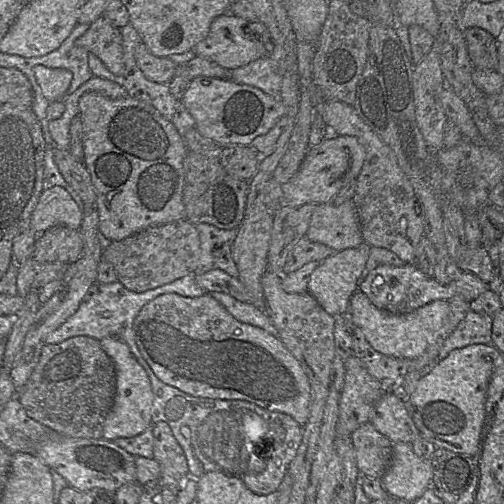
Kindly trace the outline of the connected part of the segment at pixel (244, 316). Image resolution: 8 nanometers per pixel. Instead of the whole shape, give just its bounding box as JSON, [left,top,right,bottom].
[210,292,279,337]

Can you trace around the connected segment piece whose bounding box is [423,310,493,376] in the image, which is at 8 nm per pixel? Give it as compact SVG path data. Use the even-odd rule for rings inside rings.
M470 310L455 330L443 341L438 357L424 368L423 376L454 349L473 344L491 344L492 319L493 316Z

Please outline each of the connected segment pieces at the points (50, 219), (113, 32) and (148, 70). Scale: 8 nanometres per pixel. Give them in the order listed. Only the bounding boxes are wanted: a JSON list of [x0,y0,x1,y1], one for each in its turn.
[[31,186,82,234],[75,15,124,74],[135,42,178,84]]

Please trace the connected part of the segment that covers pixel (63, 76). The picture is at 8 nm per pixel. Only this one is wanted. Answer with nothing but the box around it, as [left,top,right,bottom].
[33,67,73,103]

